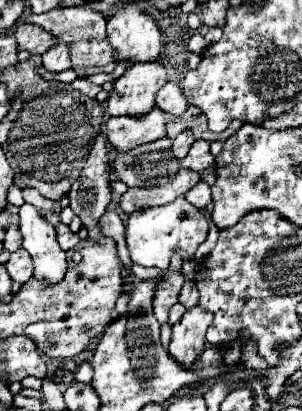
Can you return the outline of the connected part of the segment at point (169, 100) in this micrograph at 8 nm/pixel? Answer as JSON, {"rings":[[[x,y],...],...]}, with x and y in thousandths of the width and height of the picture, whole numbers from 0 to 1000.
{"rings":[[[550,202],[530,226],[517,231],[517,255],[550,270],[550,275],[570,275],[570,280],[603,280],[616,265],[623,265],[623,246],[603,226],[603,217],[583,207],[583,202]]]}

